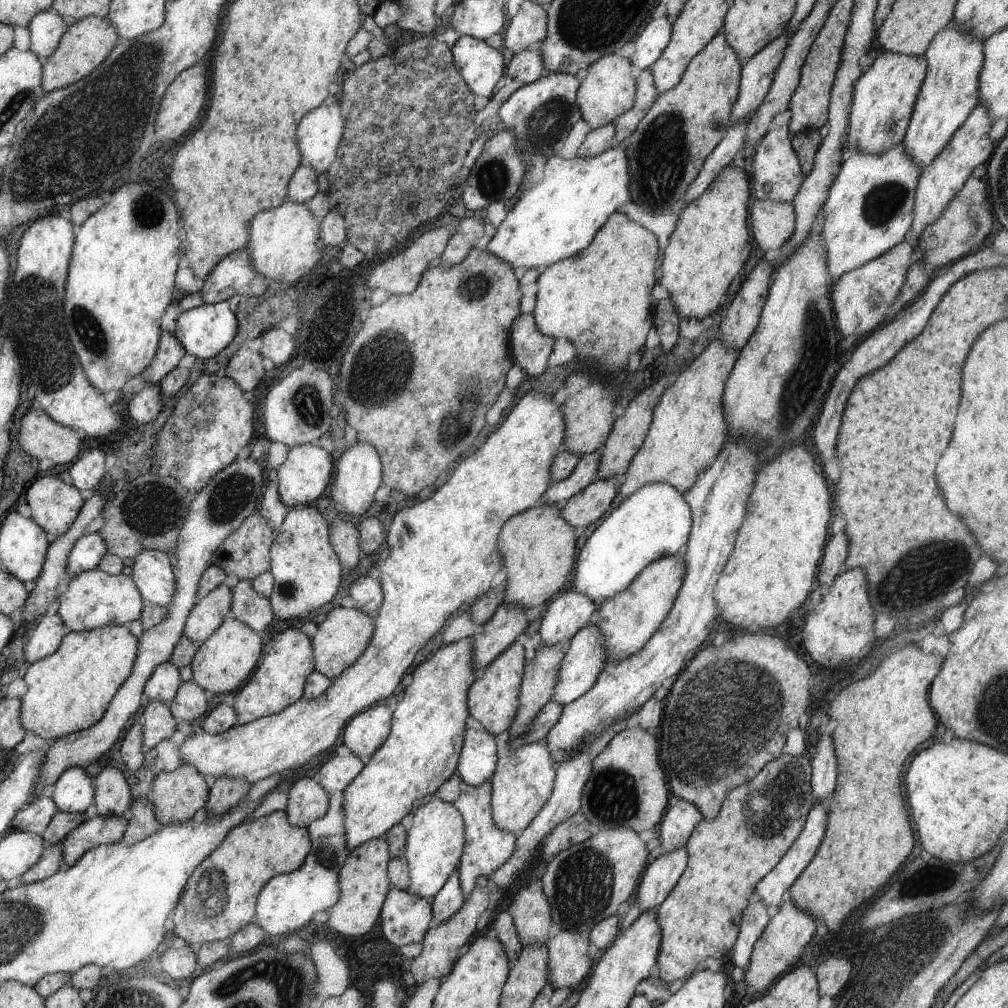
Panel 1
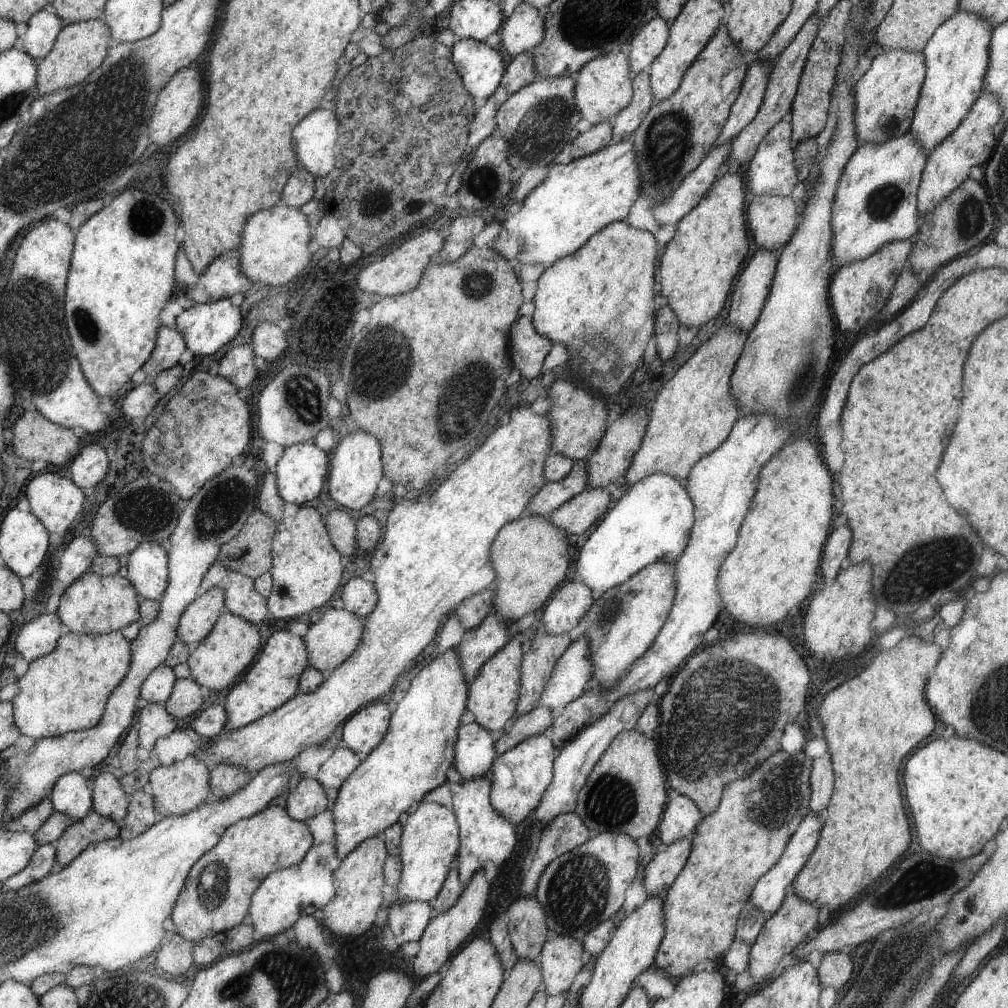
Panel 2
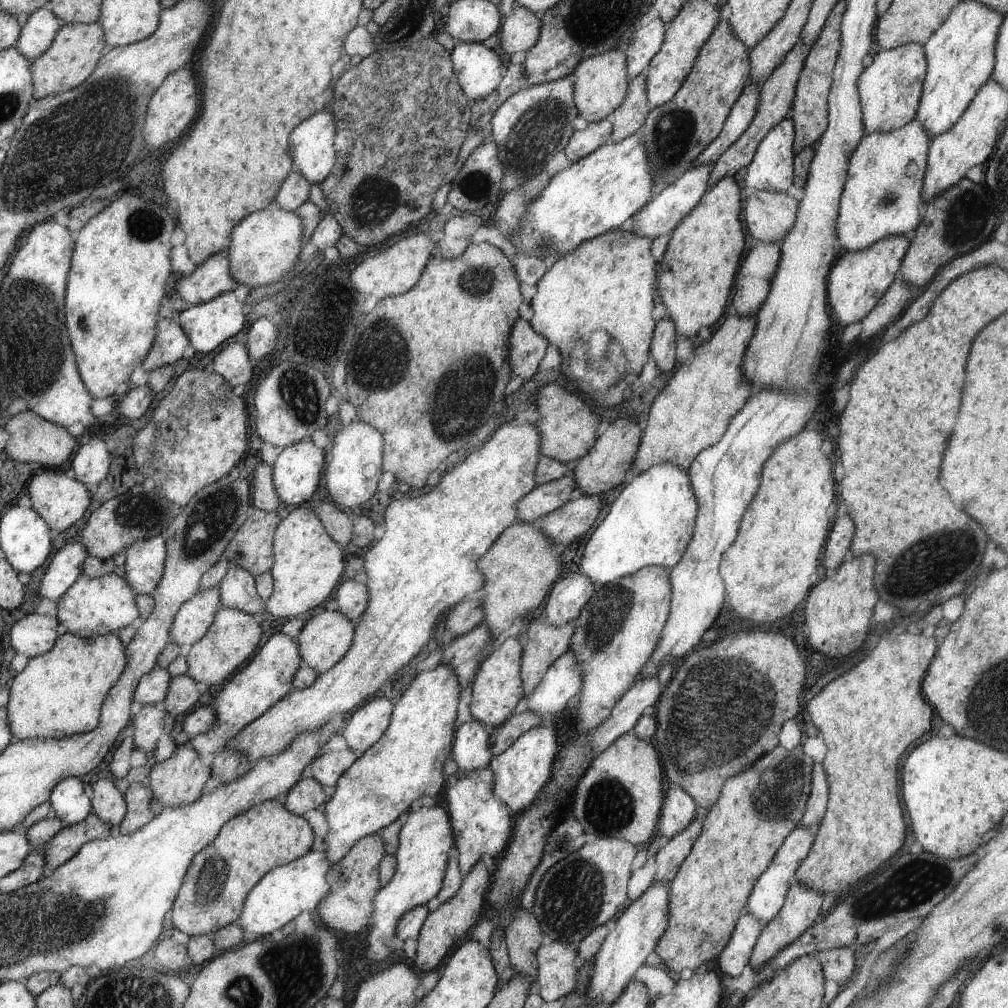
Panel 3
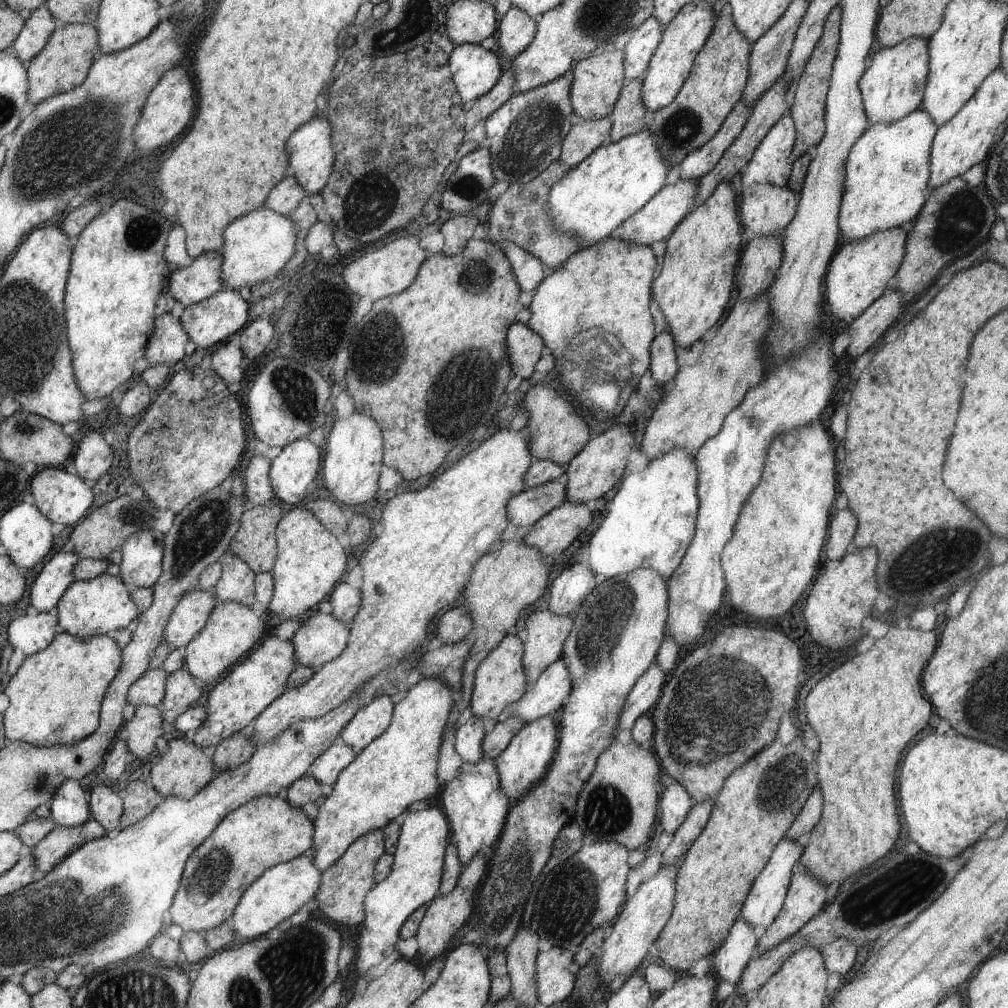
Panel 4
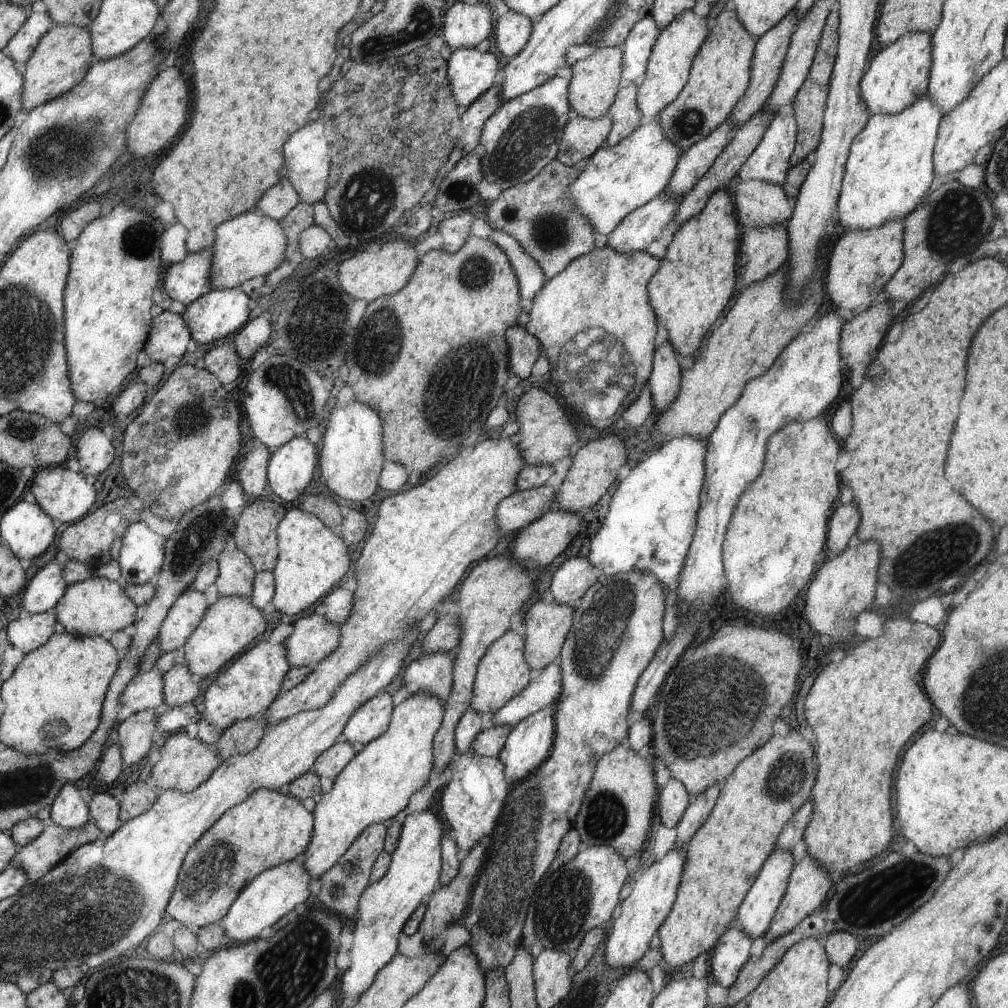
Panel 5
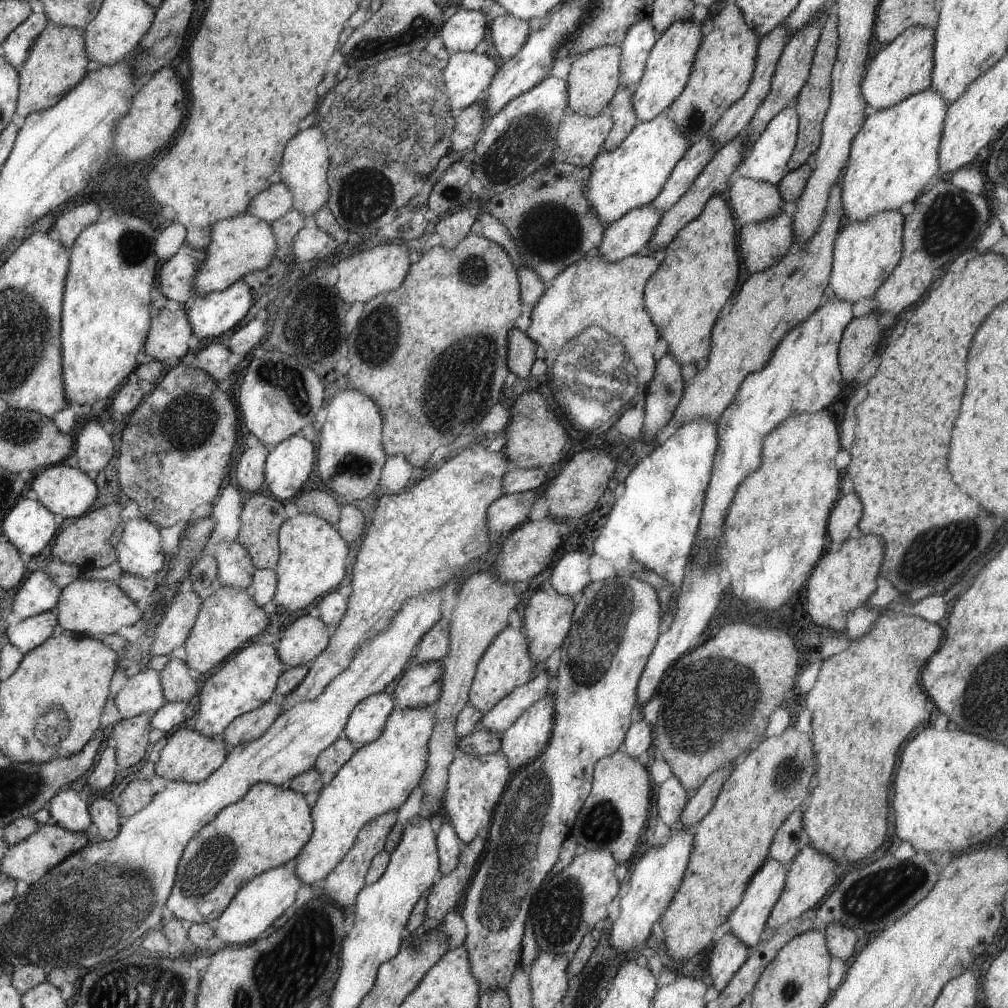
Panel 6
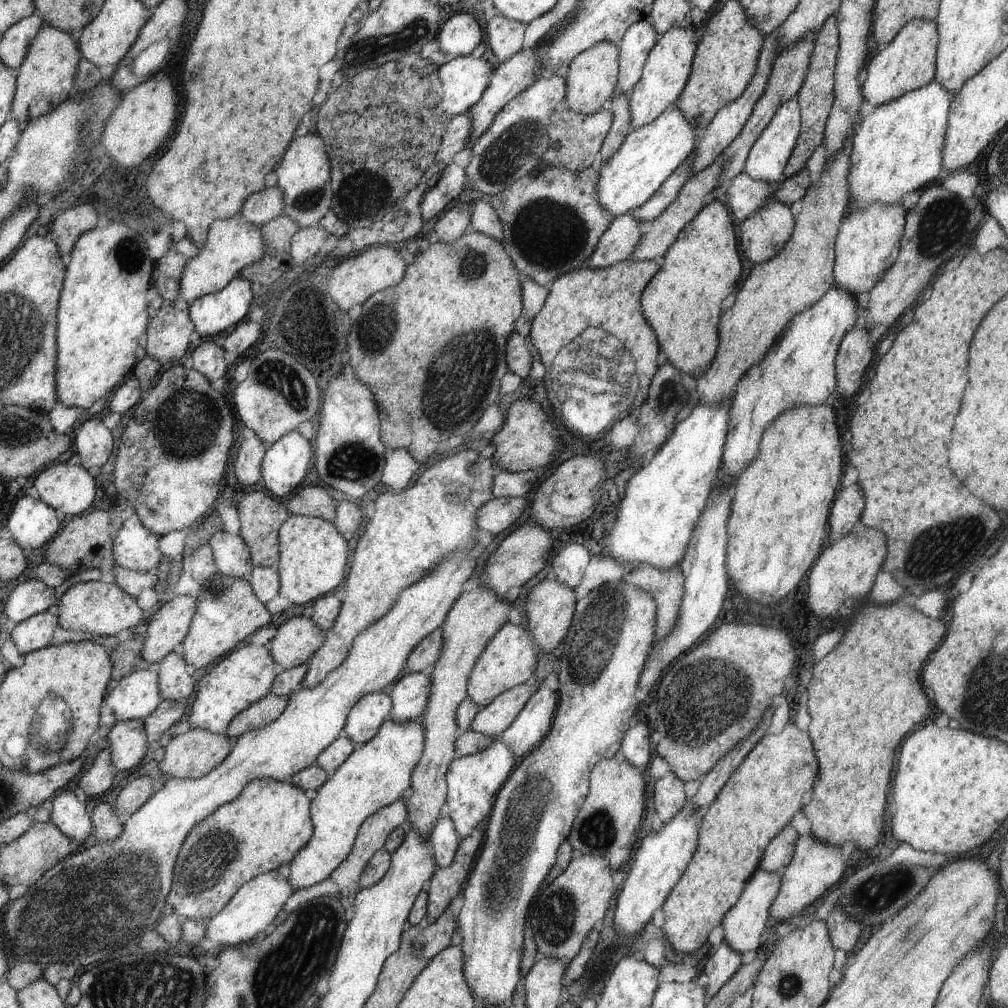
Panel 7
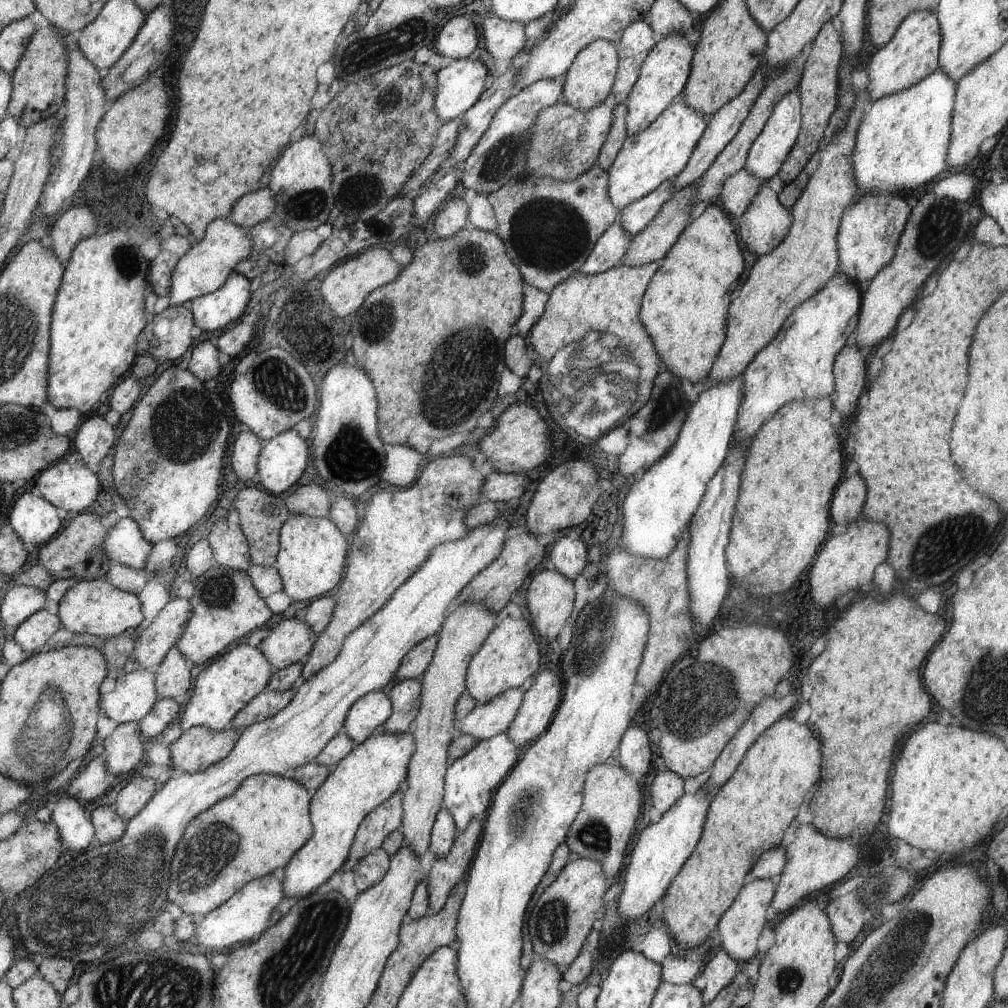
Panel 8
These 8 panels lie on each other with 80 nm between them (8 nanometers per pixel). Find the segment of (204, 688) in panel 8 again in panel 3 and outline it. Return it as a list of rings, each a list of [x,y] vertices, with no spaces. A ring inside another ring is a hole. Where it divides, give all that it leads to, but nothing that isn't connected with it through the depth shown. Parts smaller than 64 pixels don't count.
[[[275,632],[266,640],[266,644],[262,645],[257,655],[245,664],[242,672],[234,675],[230,682],[218,692],[213,704],[217,710],[217,722],[214,723],[210,732],[196,735],[196,738],[188,740],[188,744],[203,755],[214,754],[224,749],[242,729],[292,692],[294,675],[303,662],[297,640],[286,633]]]

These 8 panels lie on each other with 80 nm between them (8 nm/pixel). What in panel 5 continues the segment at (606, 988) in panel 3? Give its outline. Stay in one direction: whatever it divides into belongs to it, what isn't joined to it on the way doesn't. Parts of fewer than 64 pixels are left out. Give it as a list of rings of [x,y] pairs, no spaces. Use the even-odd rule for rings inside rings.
[[[686,847],[673,848],[662,859],[656,862],[649,861],[637,871],[638,878],[632,886],[630,896],[622,900],[622,914],[609,927],[605,940],[606,964],[610,968],[636,967],[639,960],[648,952],[654,934],[658,932],[676,901],[686,862]]]

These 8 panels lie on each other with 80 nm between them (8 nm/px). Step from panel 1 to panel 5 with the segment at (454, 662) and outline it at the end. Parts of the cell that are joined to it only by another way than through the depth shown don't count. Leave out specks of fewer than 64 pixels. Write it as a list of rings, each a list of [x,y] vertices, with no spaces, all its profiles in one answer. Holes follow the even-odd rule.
[[[418,692],[407,697],[404,702],[394,708],[393,722],[385,735],[380,736],[373,743],[366,744],[362,752],[358,752],[358,755],[346,764],[341,775],[333,781],[334,786],[330,791],[321,795],[314,808],[316,818],[314,834],[309,847],[304,852],[308,855],[303,863],[304,868],[308,870],[306,874],[310,874],[313,879],[324,876],[349,851],[358,836],[361,836],[370,824],[390,822],[390,818],[394,818],[398,812],[402,812],[408,806],[410,796],[428,784],[432,762],[434,762],[433,741],[444,723],[445,706],[443,704],[444,702],[438,697],[428,692]]]

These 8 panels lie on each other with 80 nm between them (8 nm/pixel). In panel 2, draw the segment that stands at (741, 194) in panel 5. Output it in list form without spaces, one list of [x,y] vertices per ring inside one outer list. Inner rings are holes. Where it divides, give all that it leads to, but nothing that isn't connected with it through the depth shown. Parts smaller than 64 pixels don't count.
[[[754,195],[746,208],[746,216],[754,242],[772,252],[790,242],[801,219],[798,204],[791,196]]]

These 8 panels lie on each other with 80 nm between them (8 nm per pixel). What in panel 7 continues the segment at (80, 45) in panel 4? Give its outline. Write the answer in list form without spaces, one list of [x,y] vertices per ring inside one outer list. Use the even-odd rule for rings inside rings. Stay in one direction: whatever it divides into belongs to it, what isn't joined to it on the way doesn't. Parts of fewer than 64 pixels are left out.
[[[44,24],[30,43],[22,64],[15,70],[17,75],[17,94],[13,104],[15,120],[22,126],[25,126],[31,120],[52,112],[56,107],[64,103],[66,99],[72,97],[77,92],[75,81],[77,80],[79,63],[82,58],[84,56],[79,48],[79,44],[74,40],[69,31],[63,31],[62,29]]]

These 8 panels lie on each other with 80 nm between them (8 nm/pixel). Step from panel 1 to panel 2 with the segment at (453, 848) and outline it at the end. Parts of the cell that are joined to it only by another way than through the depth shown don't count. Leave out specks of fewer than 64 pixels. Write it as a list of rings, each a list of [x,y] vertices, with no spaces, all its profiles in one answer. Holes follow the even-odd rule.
[[[440,803],[420,804],[406,820],[401,832],[401,851],[398,854],[403,864],[401,881],[386,897],[387,908],[392,903],[430,902],[436,899],[444,888],[460,850],[460,825],[457,823],[456,812]]]

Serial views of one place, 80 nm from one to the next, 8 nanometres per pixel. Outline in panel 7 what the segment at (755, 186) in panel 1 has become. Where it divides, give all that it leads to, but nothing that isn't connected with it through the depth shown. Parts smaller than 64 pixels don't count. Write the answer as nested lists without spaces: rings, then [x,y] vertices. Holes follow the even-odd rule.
[[[794,97],[778,107],[773,119],[756,139],[748,153],[743,172],[759,181],[766,181],[770,184],[778,182],[784,176],[784,169],[796,146],[800,128],[802,128],[801,112],[797,98]]]

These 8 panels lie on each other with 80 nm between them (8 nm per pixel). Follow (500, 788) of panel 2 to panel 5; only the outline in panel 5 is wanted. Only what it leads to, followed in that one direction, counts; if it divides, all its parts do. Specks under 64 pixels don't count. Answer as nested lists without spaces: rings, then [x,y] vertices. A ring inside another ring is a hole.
[[[555,705],[541,709],[538,713],[516,724],[512,728],[511,734],[506,738],[504,748],[497,758],[502,760],[502,764],[506,766],[506,781],[510,783],[511,788],[514,783],[526,778],[530,772],[536,770],[550,756],[550,750],[553,748],[556,736],[555,710]]]

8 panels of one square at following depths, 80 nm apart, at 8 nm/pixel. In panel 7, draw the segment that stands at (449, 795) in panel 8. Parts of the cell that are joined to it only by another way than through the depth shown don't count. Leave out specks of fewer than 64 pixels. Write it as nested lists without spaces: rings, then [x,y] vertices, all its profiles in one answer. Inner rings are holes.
[[[500,737],[482,752],[455,758],[448,770],[448,798],[444,814],[454,823],[456,832],[461,839],[473,834],[476,826],[484,822],[493,810],[493,804],[509,776],[515,770],[516,757],[510,747]]]

